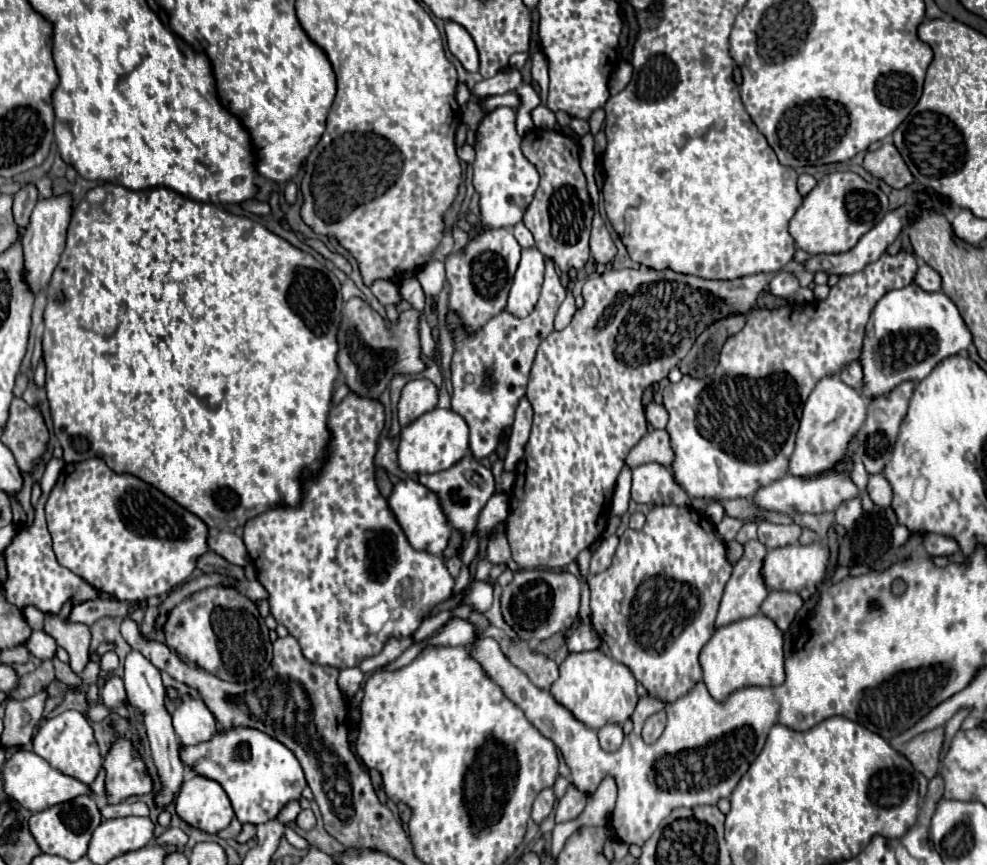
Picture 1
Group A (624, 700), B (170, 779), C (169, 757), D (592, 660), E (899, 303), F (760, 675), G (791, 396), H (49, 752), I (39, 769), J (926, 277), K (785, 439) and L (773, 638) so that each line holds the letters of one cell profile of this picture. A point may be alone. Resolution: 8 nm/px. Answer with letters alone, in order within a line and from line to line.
A D
B C
E
F L
G K
H
I
J

